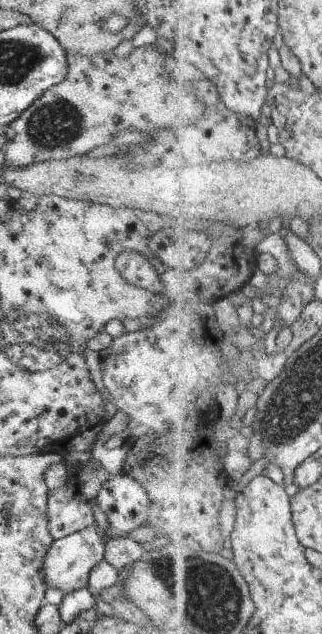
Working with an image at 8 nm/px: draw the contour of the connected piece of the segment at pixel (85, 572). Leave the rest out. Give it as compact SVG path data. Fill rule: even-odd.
M94 523L64 538L53 540L43 558L42 569L40 570L43 572L45 585L61 590L64 595L86 587L91 568L104 559L107 537L103 533L103 529L98 528Z

